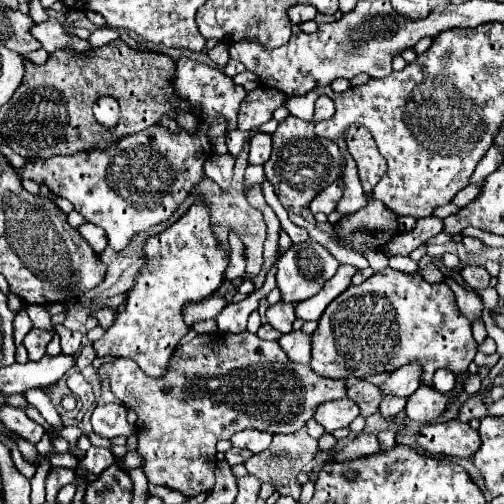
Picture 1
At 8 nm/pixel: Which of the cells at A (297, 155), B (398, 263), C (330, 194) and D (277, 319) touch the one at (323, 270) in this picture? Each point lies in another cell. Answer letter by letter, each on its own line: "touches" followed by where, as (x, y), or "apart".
A: touches (326, 248)
B: apart
C: apart
D: touches (287, 302)

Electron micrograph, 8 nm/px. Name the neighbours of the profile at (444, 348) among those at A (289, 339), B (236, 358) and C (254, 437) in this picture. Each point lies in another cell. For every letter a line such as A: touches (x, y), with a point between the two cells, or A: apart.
A: touches (310, 349)
B: touches (323, 375)
C: apart

